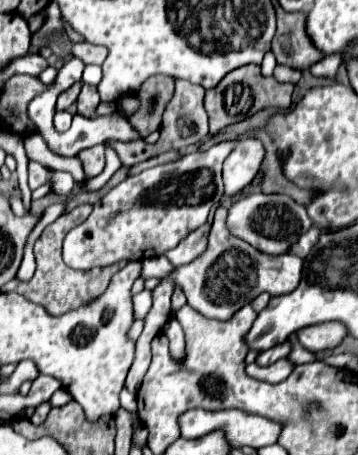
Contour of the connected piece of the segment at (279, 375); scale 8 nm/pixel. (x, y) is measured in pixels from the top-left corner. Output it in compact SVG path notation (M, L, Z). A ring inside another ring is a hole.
M288 358L276 360L270 366L258 366L256 362L246 366L246 372L258 380L268 380L268 382L282 382L290 376L290 372L294 370L294 362Z

